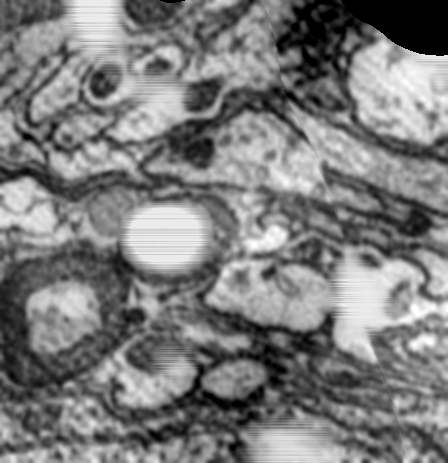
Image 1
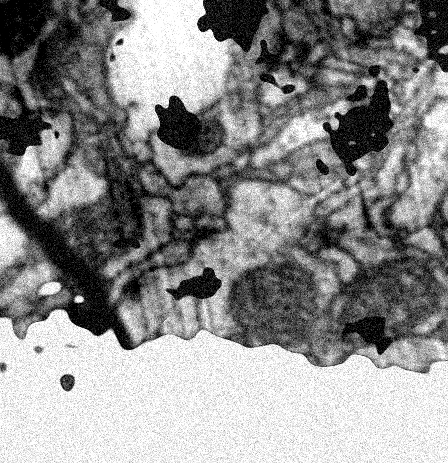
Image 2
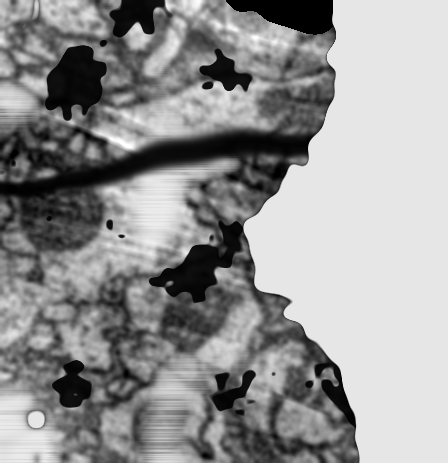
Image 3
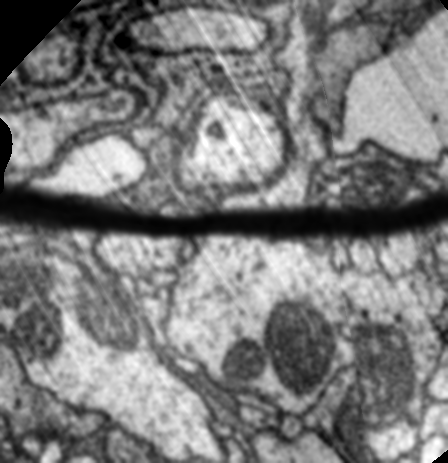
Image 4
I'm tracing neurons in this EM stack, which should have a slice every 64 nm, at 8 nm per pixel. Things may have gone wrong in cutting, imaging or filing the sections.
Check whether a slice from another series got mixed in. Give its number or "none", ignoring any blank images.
1

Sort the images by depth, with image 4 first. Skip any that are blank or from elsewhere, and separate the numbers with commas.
4, 3, 2

